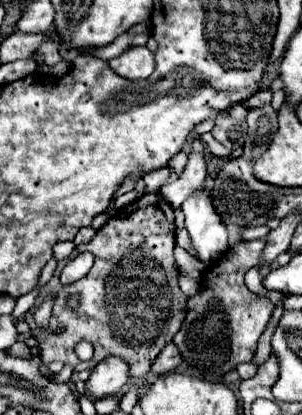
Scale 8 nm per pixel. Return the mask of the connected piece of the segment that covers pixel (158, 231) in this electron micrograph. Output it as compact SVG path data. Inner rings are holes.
M144 194L128 208L112 216L88 244L76 246L76 254L94 254L94 266L74 284L64 286L60 282L60 274L54 274L52 280L42 286L38 296L40 302L44 302L50 292L56 292L50 330L40 330L32 318L38 304L34 304L24 316L32 338L38 342L42 362L70 364L74 372L82 372L92 370L108 356L116 356L128 362L130 378L144 378L154 358L168 342L172 342L186 316L188 298L178 286L178 268L172 256L176 246L174 232L176 224L172 206L164 200L162 194ZM74 292L80 294L82 300L78 310L70 312L66 308L66 298ZM60 326L64 330L56 332ZM82 340L94 346L94 356L88 362L82 362L74 352L74 346Z

